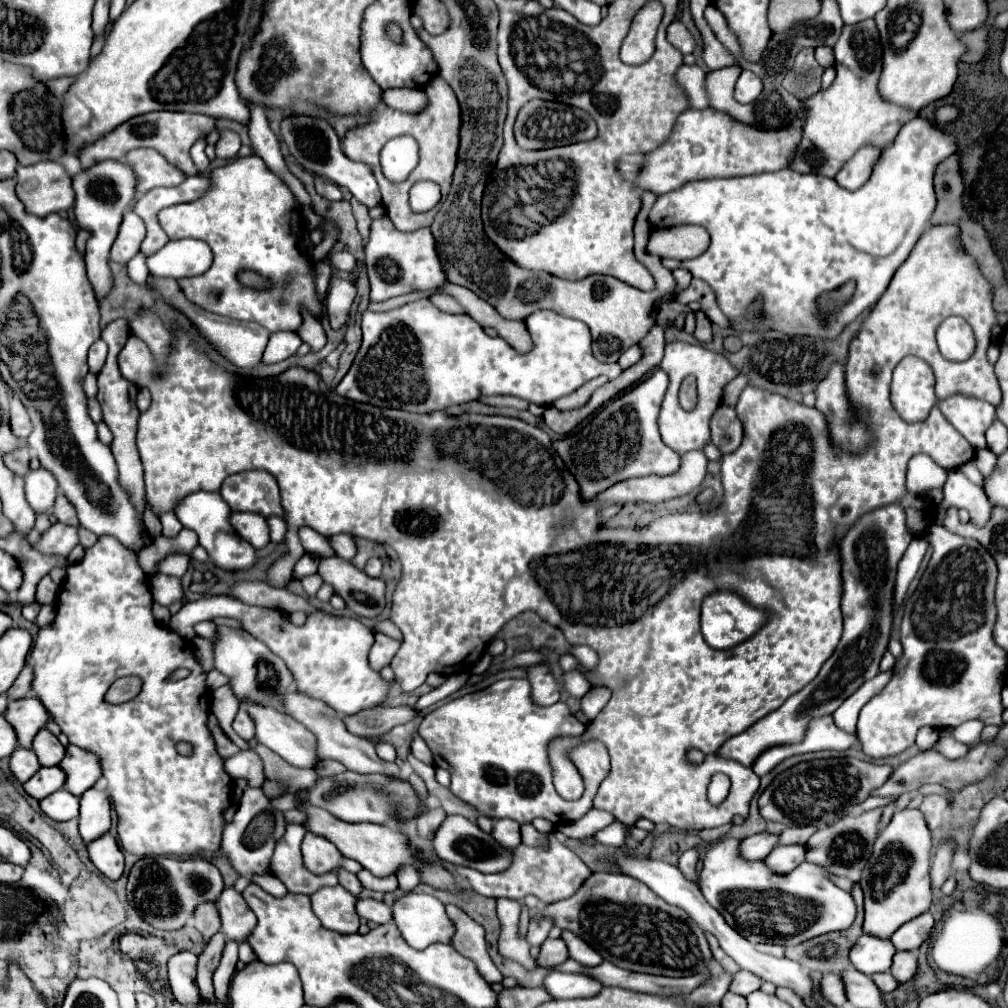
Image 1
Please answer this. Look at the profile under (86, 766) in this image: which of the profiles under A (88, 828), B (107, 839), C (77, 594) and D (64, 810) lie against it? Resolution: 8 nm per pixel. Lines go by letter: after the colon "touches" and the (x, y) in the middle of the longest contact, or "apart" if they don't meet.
A: touches (85, 791)
B: apart
C: touches (90, 751)
D: touches (70, 792)

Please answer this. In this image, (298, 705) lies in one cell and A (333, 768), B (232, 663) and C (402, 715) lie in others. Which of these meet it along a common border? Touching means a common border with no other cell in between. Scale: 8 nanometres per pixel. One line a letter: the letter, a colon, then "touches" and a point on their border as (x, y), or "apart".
A: touches (336, 760)
B: touches (284, 699)
C: touches (350, 731)

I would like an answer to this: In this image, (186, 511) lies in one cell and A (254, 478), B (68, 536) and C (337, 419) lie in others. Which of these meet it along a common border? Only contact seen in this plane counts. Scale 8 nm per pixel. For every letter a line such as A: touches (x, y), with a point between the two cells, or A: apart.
A: touches (227, 503)
B: apart
C: touches (191, 493)

